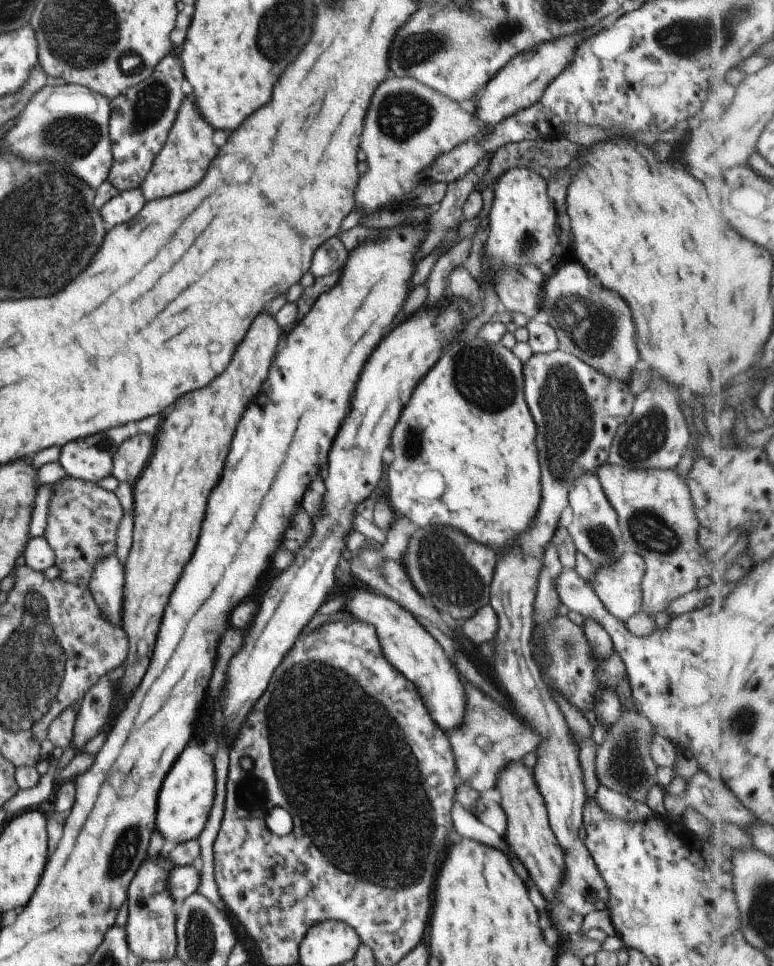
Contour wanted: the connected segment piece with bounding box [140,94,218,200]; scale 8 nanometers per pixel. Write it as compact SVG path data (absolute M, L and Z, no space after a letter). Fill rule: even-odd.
M192 94L186 96L179 108L174 126L168 134L168 140L154 158L152 168L140 186L146 200L172 196L172 194L178 194L178 192L184 192L184 190L196 186L204 178L212 158L218 152L218 148L212 142L214 130L210 126L206 126L204 118L200 118L200 112L194 104L194 96Z

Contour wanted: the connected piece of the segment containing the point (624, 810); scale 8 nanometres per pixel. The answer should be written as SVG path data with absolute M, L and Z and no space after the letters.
M600 784L593 797L600 808L610 812L610 816L616 816L626 822L646 822L653 817L652 810L645 802L636 802L628 794L612 790L604 784Z

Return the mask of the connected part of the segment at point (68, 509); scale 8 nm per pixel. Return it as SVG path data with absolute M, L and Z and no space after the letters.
M68 475L54 483L44 536L54 550L54 566L60 570L58 578L74 586L88 587L96 564L116 554L116 534L123 516L116 494L100 488L98 483Z

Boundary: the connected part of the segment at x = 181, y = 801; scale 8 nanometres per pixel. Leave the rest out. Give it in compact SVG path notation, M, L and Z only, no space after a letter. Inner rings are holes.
M190 744L174 762L172 770L162 782L160 798L158 798L158 816L156 830L164 836L164 840L172 840L176 844L197 839L208 822L212 804L216 798L216 772L212 758L202 752L198 744Z

